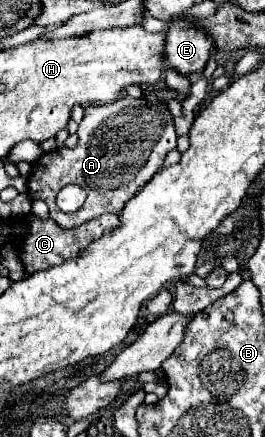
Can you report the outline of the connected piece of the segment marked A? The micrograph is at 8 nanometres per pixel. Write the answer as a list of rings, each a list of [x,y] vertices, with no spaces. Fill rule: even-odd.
[[[122,97],[110,105],[88,105],[78,125],[78,145],[74,149],[54,149],[34,161],[28,193],[48,205],[50,219],[62,229],[74,229],[102,213],[118,215],[126,201],[162,169],[166,153],[174,147],[174,119],[164,101],[150,103],[146,99]],[[68,183],[76,183],[88,193],[88,199],[76,213],[62,213],[56,205],[58,191]]]

